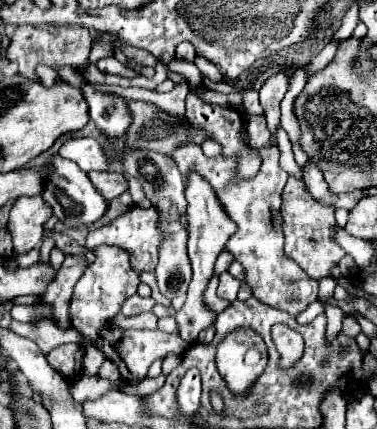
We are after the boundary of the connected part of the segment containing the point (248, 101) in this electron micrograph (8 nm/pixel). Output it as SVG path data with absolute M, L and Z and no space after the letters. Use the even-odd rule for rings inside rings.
M243 90L241 92L243 98L243 107L250 115L262 115L263 108L260 104L259 93L254 90Z

